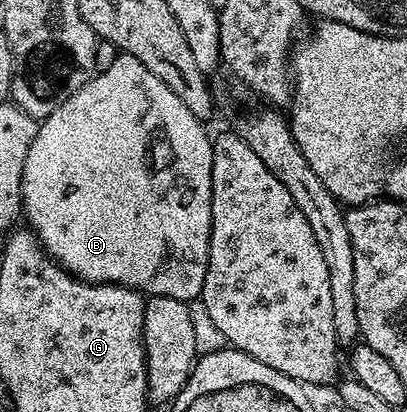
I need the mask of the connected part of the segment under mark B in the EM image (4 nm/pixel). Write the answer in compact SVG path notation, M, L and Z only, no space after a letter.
M126 54L119 57L111 64L111 72L100 71L87 86L77 90L62 104L53 110L38 125L36 137L29 146L28 156L25 158L22 183L22 207L25 209L25 218L36 236L39 237L43 251L52 260L63 265L63 269L72 276L78 276L80 280L88 284L122 284L124 288L132 288L133 291L152 296L168 296L169 298L190 302L200 299L207 263L209 262L209 238L211 237L211 175L213 174L213 140L205 129L204 121L198 120L137 58Z

